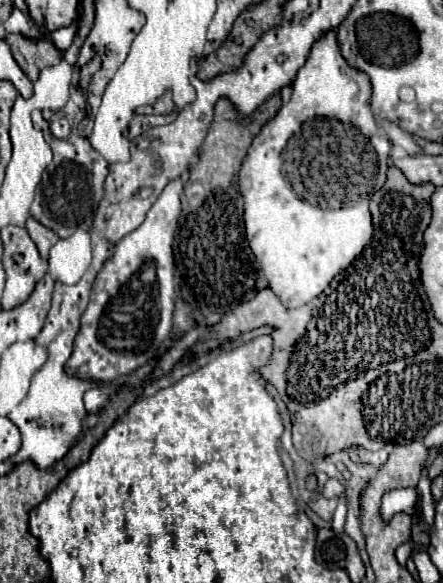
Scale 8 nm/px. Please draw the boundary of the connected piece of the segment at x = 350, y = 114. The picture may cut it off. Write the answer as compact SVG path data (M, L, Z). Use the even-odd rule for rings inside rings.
M337 28L327 30L321 34L321 38L315 40L309 58L305 62L305 66L297 72L295 80L293 80L293 96L287 104L283 104L279 108L279 112L275 114L275 118L271 118L261 132L255 136L249 154L243 160L243 166L239 170L239 190L243 194L245 200L245 236L247 242L257 258L257 262L261 264L265 278L269 280L269 288L281 298L281 302L287 308L299 308L303 304L307 304L309 300L313 300L315 296L319 296L329 282L341 274L347 266L351 266L351 262L371 244L373 240L373 220L371 220L371 212L369 212L369 200L371 196L385 184L385 174L389 168L389 148L391 142L387 138L379 136L379 126L375 124L371 106L369 106L369 98L371 98L371 80L367 78L365 72L355 70L353 66L347 64L347 60L341 56L339 50L339 40L337 40Z

